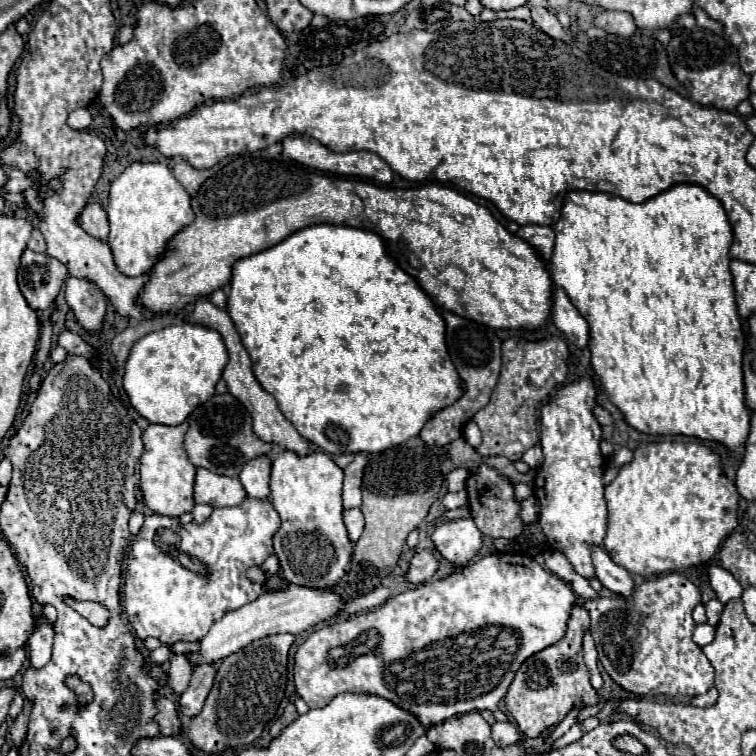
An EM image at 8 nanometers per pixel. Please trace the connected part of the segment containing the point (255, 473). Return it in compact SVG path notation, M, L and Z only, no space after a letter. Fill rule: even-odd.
M262 454L258 458L252 458L240 472L238 478L250 498L268 498L268 494L270 494L270 488L268 488L270 466L272 466L270 456Z

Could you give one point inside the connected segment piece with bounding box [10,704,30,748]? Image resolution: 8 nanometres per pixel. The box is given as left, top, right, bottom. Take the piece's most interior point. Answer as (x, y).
(18, 731)

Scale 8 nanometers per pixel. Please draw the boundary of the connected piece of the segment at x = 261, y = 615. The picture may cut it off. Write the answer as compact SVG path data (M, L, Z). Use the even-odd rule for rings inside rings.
M288 586L286 590L280 592L266 592L258 600L224 614L206 638L200 640L200 652L190 654L192 664L202 664L202 662L218 662L242 648L246 648L250 642L258 638L266 638L270 634L300 634L304 630L310 630L312 626L334 618L334 614L344 606L342 598L334 590L310 590L304 586Z

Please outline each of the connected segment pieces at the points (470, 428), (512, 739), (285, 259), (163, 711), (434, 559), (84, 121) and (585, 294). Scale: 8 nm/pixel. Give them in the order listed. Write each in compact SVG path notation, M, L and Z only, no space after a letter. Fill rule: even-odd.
M470 420L470 422L464 426L464 438L466 438L466 442L468 442L470 446L478 446L478 444L482 442L480 430L478 430L478 426L476 426L474 420Z
M496 722L492 726L492 738L498 746L510 746L520 740L520 732L514 722Z
M316 224L304 230L294 232L278 246L268 248L264 252L252 254L234 262L232 266L232 280L230 280L230 294L228 294L228 314L242 338L244 348L252 360L252 372L260 386L270 392L282 414L294 424L300 434L316 444L326 454L356 454L356 452L384 452L394 448L412 436L418 436L424 422L430 418L432 412L456 402L462 394L460 378L446 354L446 340L444 340L444 322L438 314L434 302L426 296L426 292L410 278L404 270L394 266L394 260L386 254L382 246L382 238L370 230L350 228L350 226L336 226L336 224Z
M158 698L156 700L156 706L158 706L158 714L156 714L156 720L158 720L158 726L160 726L160 732L164 736L176 736L182 728L180 720L178 720L178 712L176 712L176 706L172 700L168 698Z
M420 550L420 552L416 552L416 554L412 556L404 578L406 578L406 582L416 584L416 586L418 586L418 584L424 584L424 582L432 580L432 576L436 574L438 566L440 566L440 560L438 560L438 556L436 556L434 552L430 552L430 550Z
M78 108L74 110L70 116L68 116L68 124L74 128L74 130L86 130L92 122L92 116L86 108Z
M676 184L644 204L630 204L614 194L576 190L564 198L554 232L552 280L564 288L588 322L592 368L626 424L642 434L680 434L722 442L740 462L750 434L750 410L744 402L744 333L728 268L732 226L722 204L692 184Z

